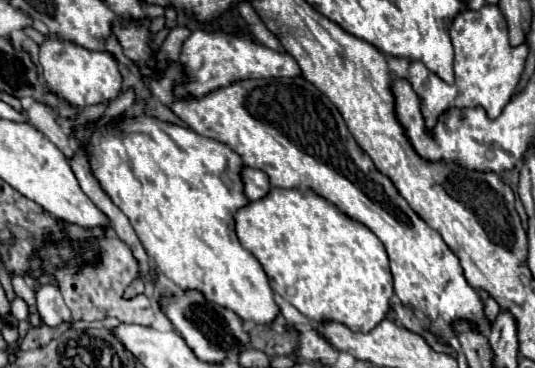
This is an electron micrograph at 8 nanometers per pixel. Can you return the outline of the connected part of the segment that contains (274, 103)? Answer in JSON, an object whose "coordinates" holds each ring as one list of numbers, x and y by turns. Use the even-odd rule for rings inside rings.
{"coordinates":[[142,17,142,19,118,19,118,23,116,25,112,25,112,33,116,35,116,39,118,39,118,43,122,45,122,51,124,51,124,55,138,67,138,71,140,71,140,75,142,75,142,79,146,81,146,85,148,85,148,89,152,91,152,95,154,97,158,97,166,107,170,107,190,129,194,129,196,133,206,133,206,137,214,137,216,141,222,141,222,143,226,143,234,153,238,153,240,157,242,157,242,163,246,165,246,167,254,167,254,169,260,169,260,171,264,171,268,177,270,177,270,185,272,187,296,187,296,189,304,189,304,187,308,187,308,189,312,189,312,191,316,191,320,197,324,197,328,203,332,203,340,213,344,213,344,215,348,215,350,219,354,219,354,221,358,221,358,223,362,223,362,225,366,225,380,241,382,241,382,245,384,245,384,249,386,249,386,253,388,253,388,257,390,257,390,269,392,269,392,277,394,277,394,293,400,297,400,301,404,303,404,305,410,305,414,311,420,311,426,319,428,319,428,329,430,329,430,333,432,335,436,335,438,337,438,341,442,341,442,343,448,343,450,341,450,337,456,337,456,321,468,321,476,331,480,331,480,333,490,333,490,329,492,329,492,323,486,319,486,315,484,315,484,301,480,299,480,295,478,295,478,291,474,289,474,287,470,287,470,283,466,281,466,277,464,277,464,271,462,271,462,267,460,267,460,261,458,261,458,257,452,253,452,249,444,243,444,239,440,237,440,233,438,231,434,231,432,227,428,227,426,225,426,221,422,221,412,209,410,209,410,205,406,203,406,199,398,193,398,189,394,187,394,183,386,177,386,175,382,175,378,169,376,169,376,165,374,165,374,161,358,147,358,143,356,143,356,139,354,139,354,135,348,131,348,127,346,127,346,123,344,123,344,119,342,119,342,115,340,115,340,111,328,101,328,97,324,95,324,93,320,93,312,83,308,83,306,79,286,79,286,77,282,77,282,79,246,79,246,81,236,81,236,83,232,83,232,85,228,85,228,87,220,87,220,89,216,89,216,91,212,91,212,93,206,93,204,97,188,97,188,99,182,99,182,97,176,97,174,95,174,87,182,87,182,85,186,85,186,81,188,81,188,73,186,73,186,67,184,67,184,63,180,63,180,61,166,61,164,63,164,67,160,69,158,65,160,65,160,61,158,61,158,51,156,49,152,49,152,41,154,41,154,33,150,31,150,19,148,17]]}

